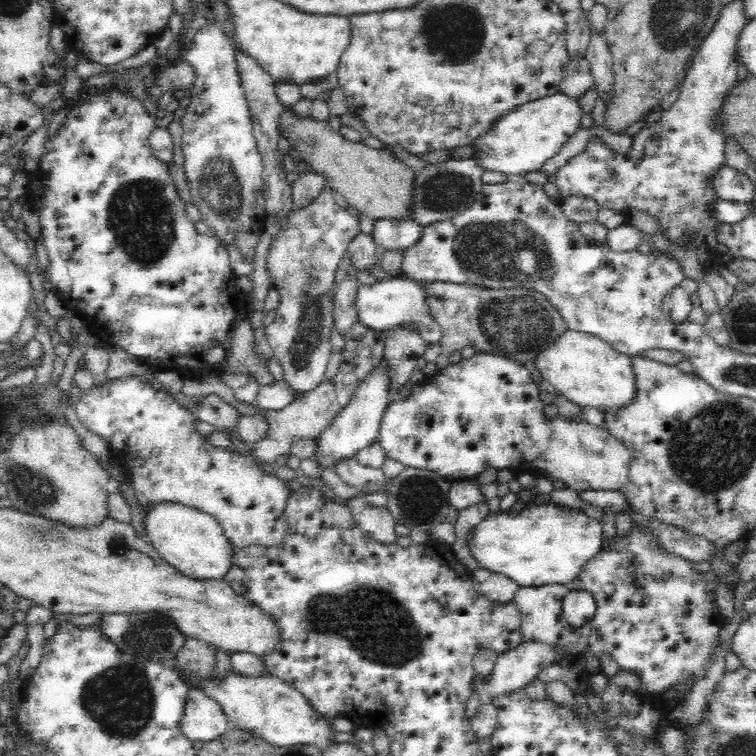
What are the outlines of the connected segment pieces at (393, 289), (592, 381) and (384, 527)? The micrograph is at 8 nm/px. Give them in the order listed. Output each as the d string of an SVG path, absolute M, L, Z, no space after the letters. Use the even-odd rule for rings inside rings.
M392 276L371 285L360 283L355 305L359 321L368 328L389 331L402 325L410 325L420 333L420 338L424 339L428 346L436 344L442 338L440 325L430 312L426 289L412 279Z
M568 329L552 346L546 347L546 350L538 354L532 360L531 366L538 369L543 379L552 384L560 395L577 404L580 409L594 408L602 413L620 412L622 408L632 406L634 398L638 395L632 357L614 350L607 342L591 334Z
M360 495L345 502L358 527L369 534L377 542L392 545L396 542L396 521L388 511L387 506L374 507L361 498Z

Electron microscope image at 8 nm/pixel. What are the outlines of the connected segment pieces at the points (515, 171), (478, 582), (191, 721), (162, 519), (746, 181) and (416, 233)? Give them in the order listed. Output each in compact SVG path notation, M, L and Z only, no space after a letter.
M560 90L549 97L527 102L502 117L471 144L473 157L484 171L493 170L509 177L538 171L581 127L582 115L578 98L570 98Z
M479 566L471 571L474 590L478 590L488 601L501 607L503 603L512 602L516 591L521 587L503 574L498 574Z
M188 686L179 729L187 739L205 743L231 728L218 702L202 689Z
M163 502L154 505L149 512L145 512L146 531L148 531L148 542L169 562L176 570L194 579L223 580L233 565L236 548L230 544L224 535L222 525L215 516L200 512L181 504Z
M724 164L713 176L713 184L720 200L753 204L755 184L745 172Z
M380 219L373 222L373 241L381 249L406 250L422 238L422 226L413 219Z

